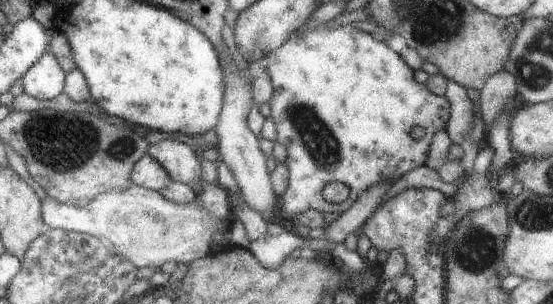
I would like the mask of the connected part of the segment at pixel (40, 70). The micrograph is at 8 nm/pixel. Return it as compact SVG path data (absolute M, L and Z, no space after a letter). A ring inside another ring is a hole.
M44 52L21 75L16 90L35 97L36 99L51 99L63 91L65 71L60 69L55 57Z

